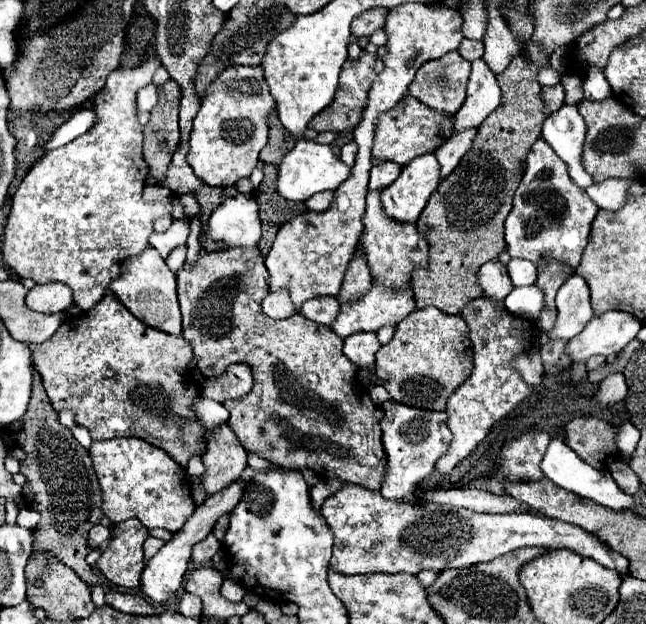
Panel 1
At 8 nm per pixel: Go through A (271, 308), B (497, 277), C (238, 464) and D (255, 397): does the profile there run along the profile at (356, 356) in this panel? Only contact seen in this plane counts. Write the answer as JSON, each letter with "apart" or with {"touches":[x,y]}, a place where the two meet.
{"A":"apart","B":"apart","C":"apart","D":{"touches":[347,356]}}

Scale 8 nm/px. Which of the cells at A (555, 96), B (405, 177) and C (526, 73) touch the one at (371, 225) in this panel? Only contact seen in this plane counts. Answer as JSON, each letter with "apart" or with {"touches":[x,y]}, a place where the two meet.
{"A":"apart","B":{"touches":[392,216]},"C":{"touches":[428,253]}}

